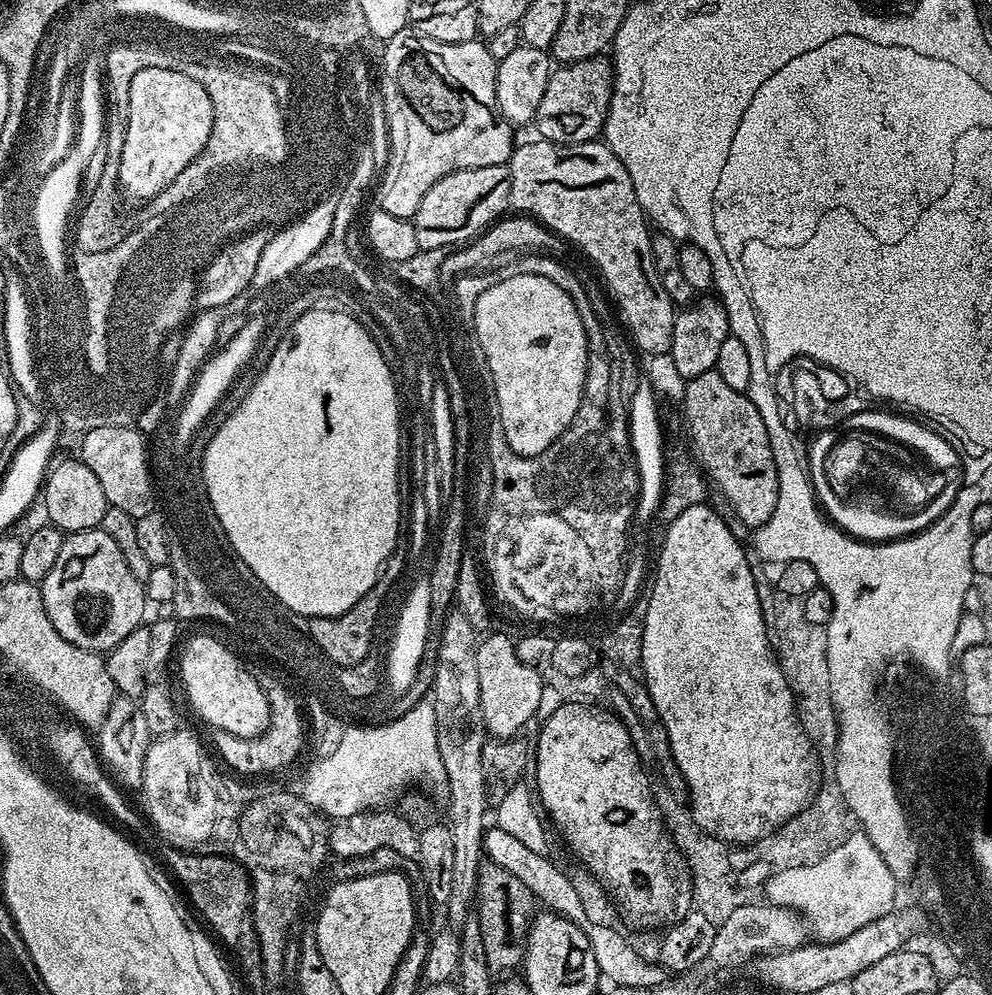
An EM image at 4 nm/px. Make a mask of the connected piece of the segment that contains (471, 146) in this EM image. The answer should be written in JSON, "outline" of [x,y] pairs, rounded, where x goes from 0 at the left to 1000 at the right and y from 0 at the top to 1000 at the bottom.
{"outline":[[[408,30],[388,43],[385,67],[391,165],[379,193],[382,212],[414,221],[429,191],[447,177],[471,169],[511,166],[518,152],[517,126],[500,106],[502,61],[483,39],[451,44]]]}

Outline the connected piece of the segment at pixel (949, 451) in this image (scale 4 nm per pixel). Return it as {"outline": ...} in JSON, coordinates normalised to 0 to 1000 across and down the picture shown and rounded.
{"outline":[[[863,412],[859,417],[847,422],[845,428],[824,433],[815,458],[813,454],[813,470],[817,475],[817,485],[829,508],[830,514],[850,534],[872,545],[898,545],[904,541],[914,541],[924,535],[931,534],[935,528],[942,526],[951,515],[962,505],[969,486],[970,471],[968,458],[946,436],[942,436],[926,422],[917,422],[913,418],[904,418],[894,412]]]}

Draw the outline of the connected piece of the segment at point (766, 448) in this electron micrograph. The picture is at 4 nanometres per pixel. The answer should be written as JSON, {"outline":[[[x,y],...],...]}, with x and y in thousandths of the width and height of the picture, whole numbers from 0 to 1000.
{"outline":[[[719,372],[712,376],[704,376],[704,380],[693,383],[688,410],[691,420],[694,421],[694,434],[698,437],[697,453],[700,455],[700,461],[706,467],[711,479],[720,487],[721,493],[723,490],[734,502],[739,517],[755,533],[761,533],[776,525],[784,509],[786,485],[780,464],[780,452],[776,448],[776,436],[772,436],[772,424],[768,424],[764,408],[760,408],[760,404],[756,404],[751,395],[732,388],[728,376]]]}

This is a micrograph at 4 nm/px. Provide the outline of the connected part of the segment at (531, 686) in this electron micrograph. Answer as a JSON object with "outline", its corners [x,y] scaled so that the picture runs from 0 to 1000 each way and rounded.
{"outline":[[[500,635],[489,638],[480,648],[483,692],[485,693],[484,718],[491,739],[496,742],[515,742],[536,724],[536,719],[544,712],[548,699],[545,676],[530,669],[522,661],[517,640]]]}

